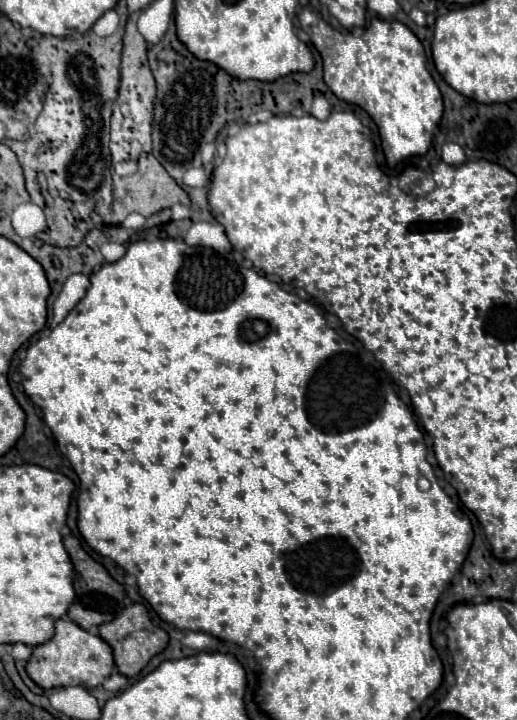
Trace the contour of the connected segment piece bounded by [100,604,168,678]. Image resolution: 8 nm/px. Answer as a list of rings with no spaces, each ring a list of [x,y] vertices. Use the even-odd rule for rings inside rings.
[[[132,604],[122,614],[118,614],[112,622],[106,622],[104,626],[100,626],[100,638],[112,646],[118,672],[130,678],[138,676],[140,670],[150,662],[150,658],[160,654],[168,646],[166,630],[152,624],[144,604]]]

